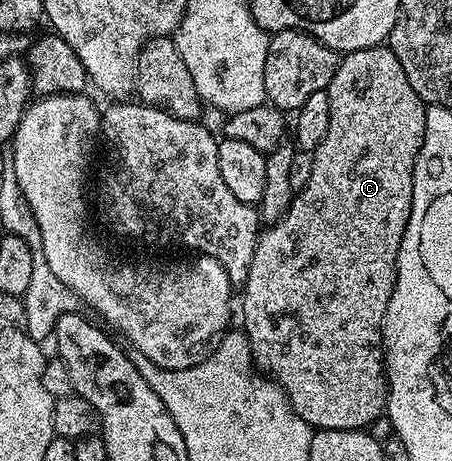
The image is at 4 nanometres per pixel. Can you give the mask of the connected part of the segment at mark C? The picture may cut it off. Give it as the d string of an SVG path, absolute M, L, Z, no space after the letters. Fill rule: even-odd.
M375 45L371 49L362 49L346 54L340 60L333 79L327 84L329 95L329 131L325 131L325 139L313 150L311 162L313 175L309 175L309 183L296 192L281 220L268 224L260 232L259 242L253 255L253 263L249 267L247 280L241 286L243 292L243 325L251 344L251 355L254 364L264 374L270 375L279 382L279 386L287 393L291 406L305 419L312 430L320 429L361 429L366 430L378 416L385 413L387 407L387 374L385 372L385 342L383 330L387 320L387 308L395 290L395 264L399 261L399 248L407 230L407 214L411 203L411 171L415 168L415 156L423 142L425 131L425 103L413 91L397 55L389 47Z

